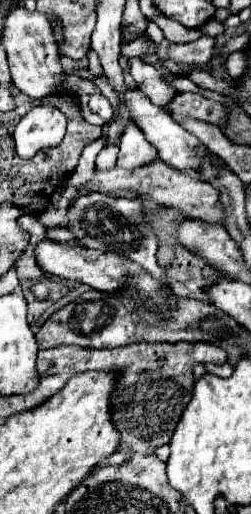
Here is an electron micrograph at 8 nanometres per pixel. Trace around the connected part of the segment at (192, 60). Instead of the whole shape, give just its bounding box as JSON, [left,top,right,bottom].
[167,35,215,65]

